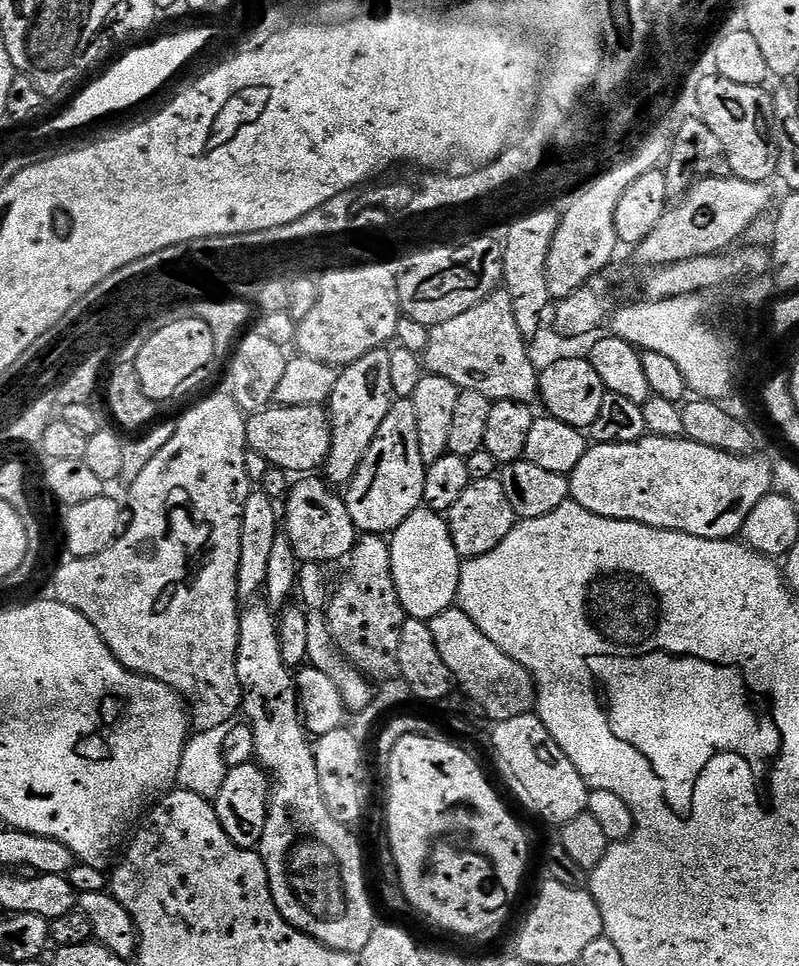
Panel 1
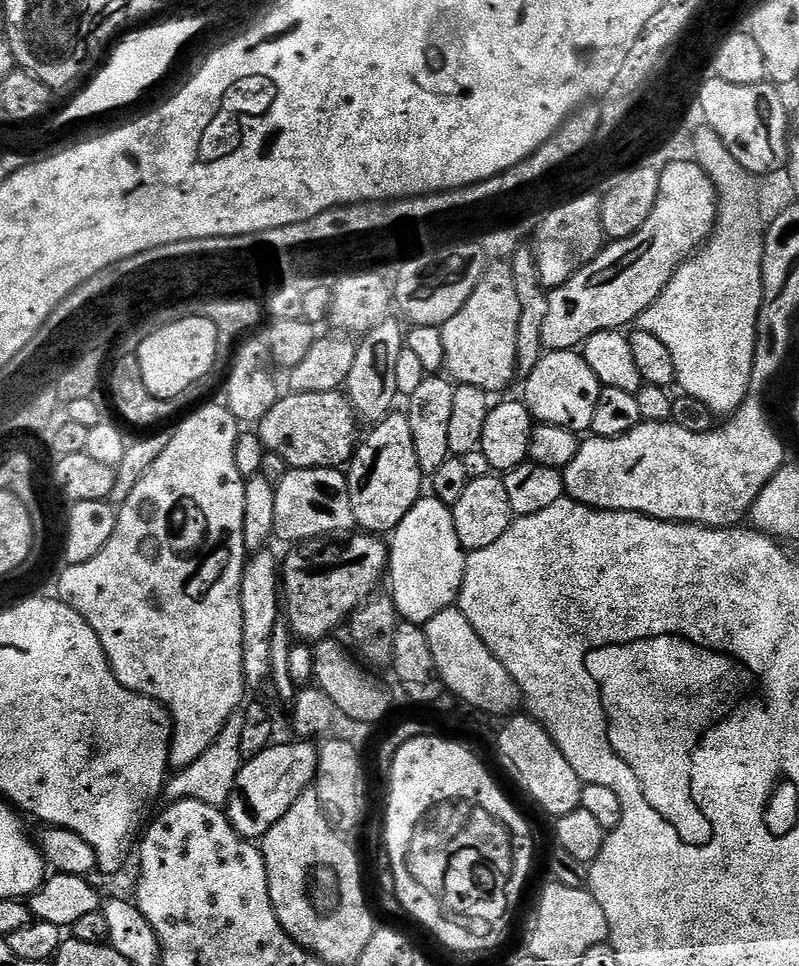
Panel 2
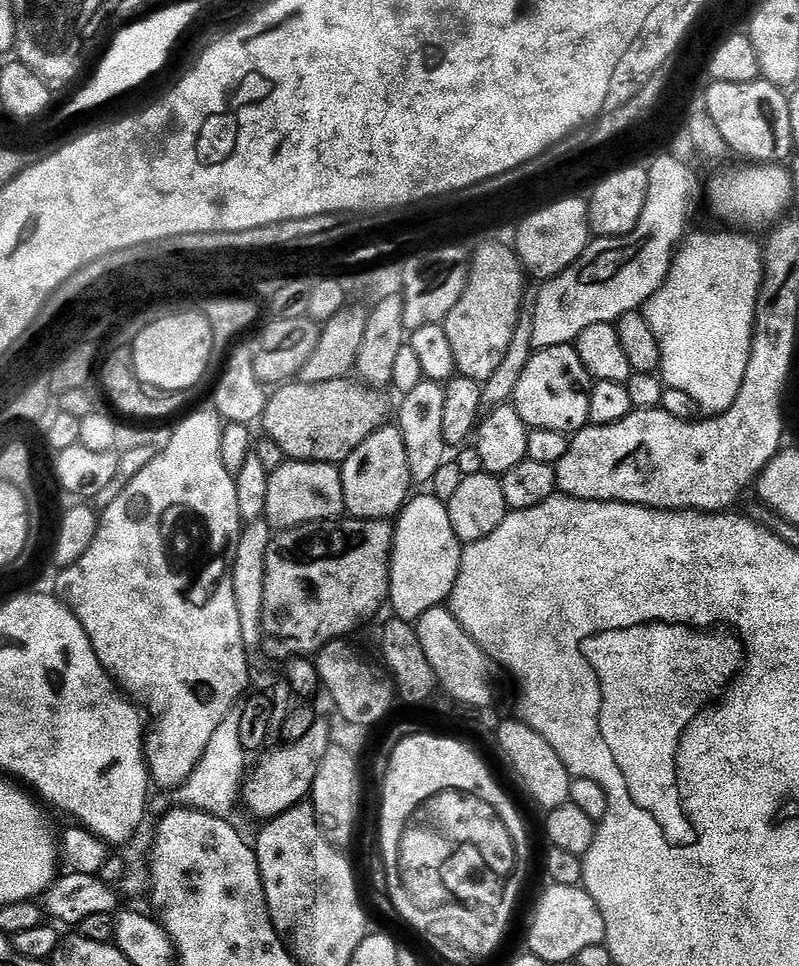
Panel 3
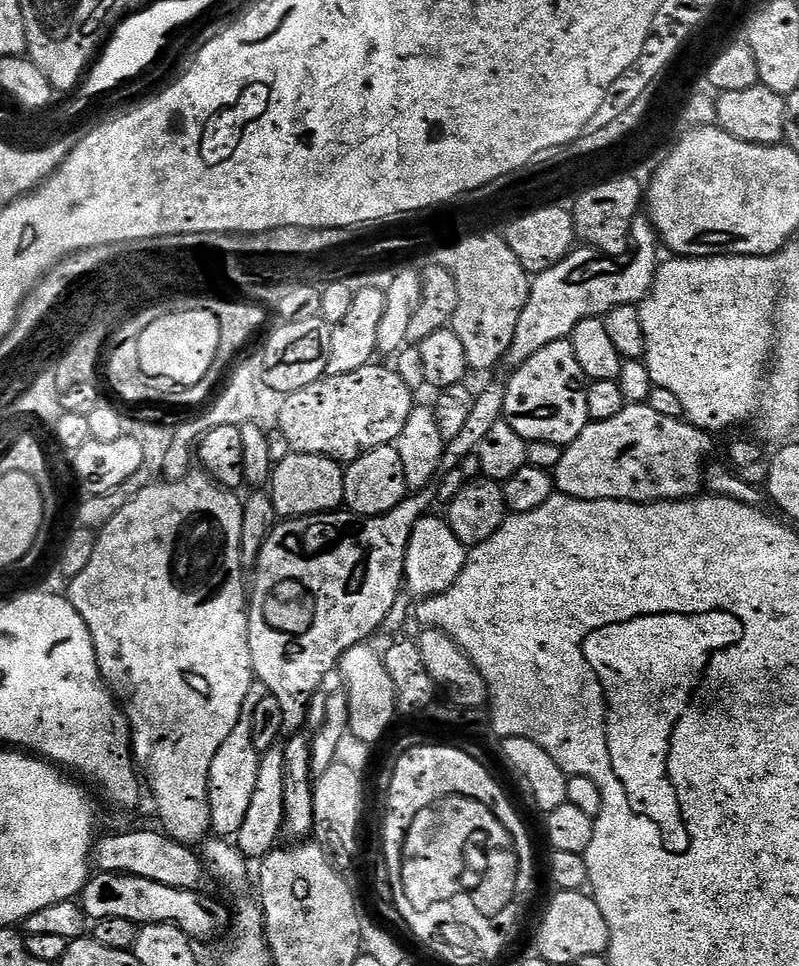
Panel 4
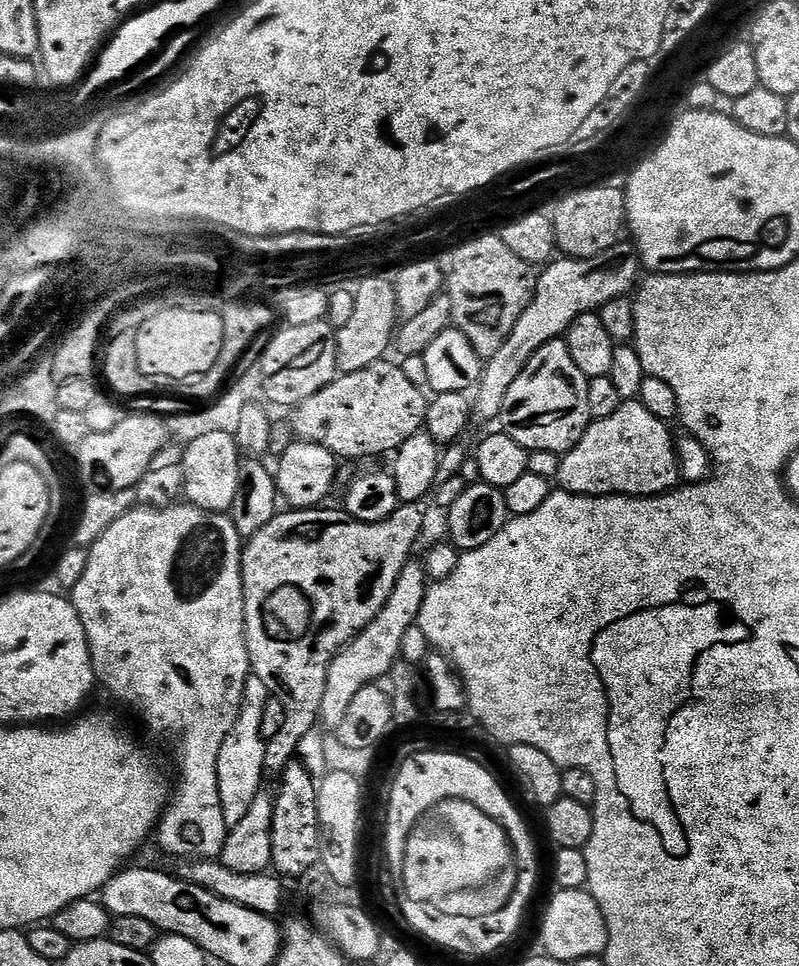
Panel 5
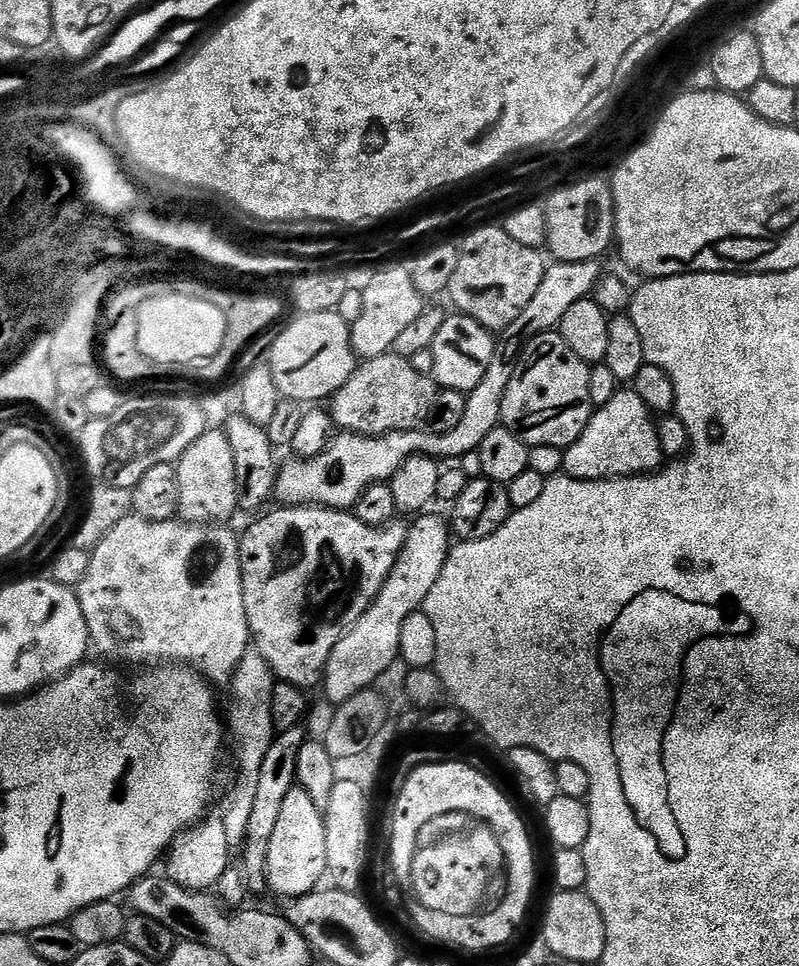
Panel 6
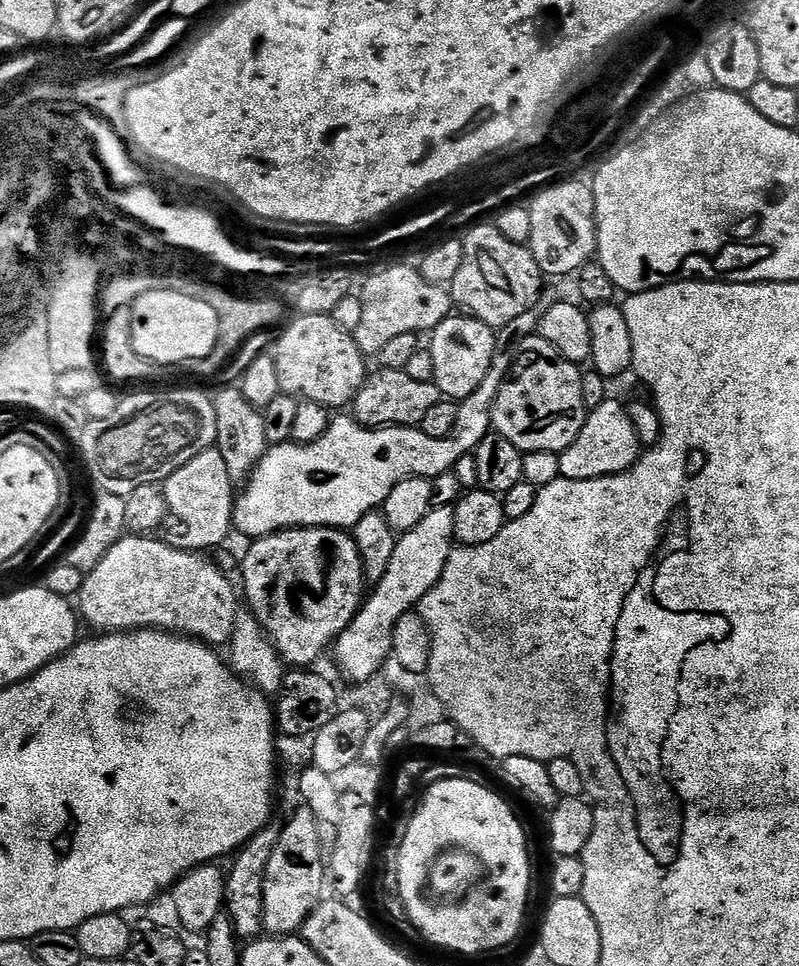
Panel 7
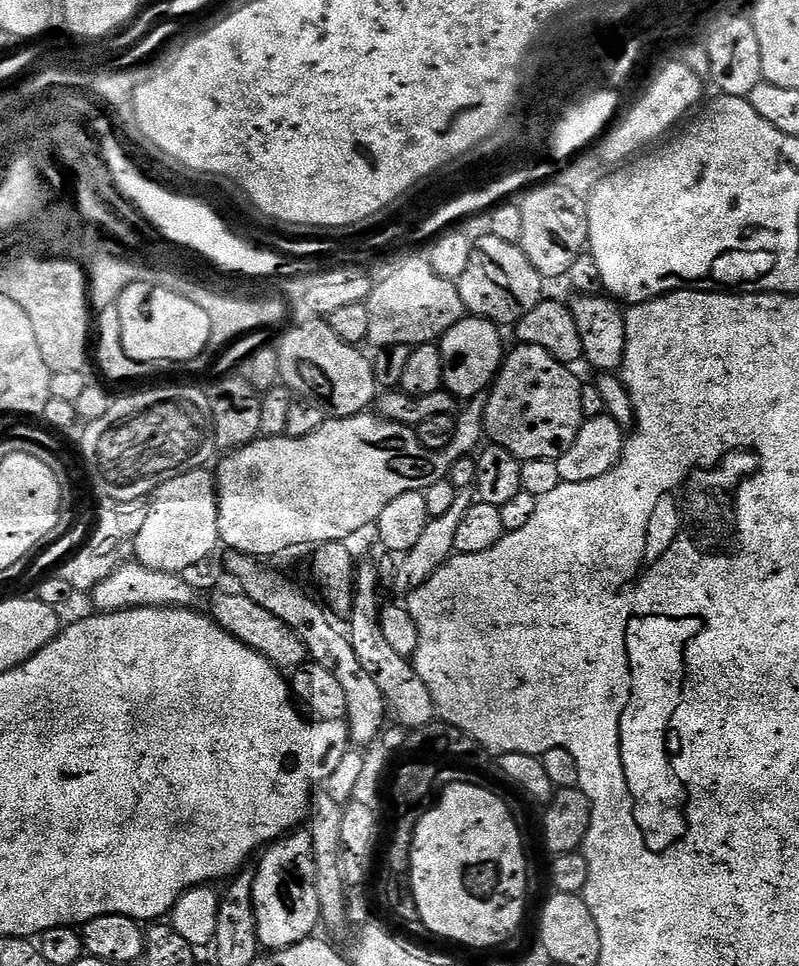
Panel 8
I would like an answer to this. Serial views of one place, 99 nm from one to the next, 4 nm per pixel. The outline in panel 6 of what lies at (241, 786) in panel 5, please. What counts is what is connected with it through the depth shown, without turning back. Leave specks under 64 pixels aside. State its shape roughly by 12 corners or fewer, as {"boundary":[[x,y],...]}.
{"boundary":[[249,650],[232,675],[226,732],[236,777],[220,804],[229,845],[244,843],[274,739],[277,679]]}

